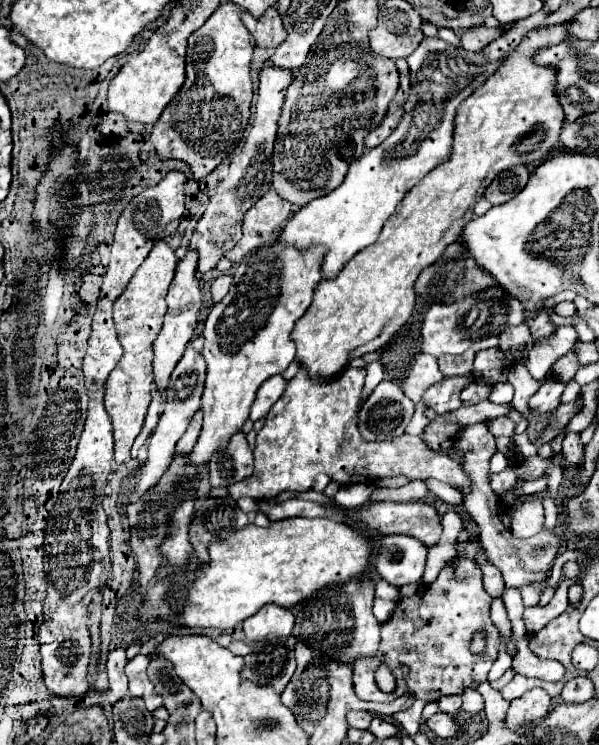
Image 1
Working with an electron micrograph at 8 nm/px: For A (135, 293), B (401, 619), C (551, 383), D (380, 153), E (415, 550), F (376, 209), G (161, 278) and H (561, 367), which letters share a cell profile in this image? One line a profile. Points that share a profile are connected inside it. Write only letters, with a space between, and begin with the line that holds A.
A G
B
C
D F
E
H

